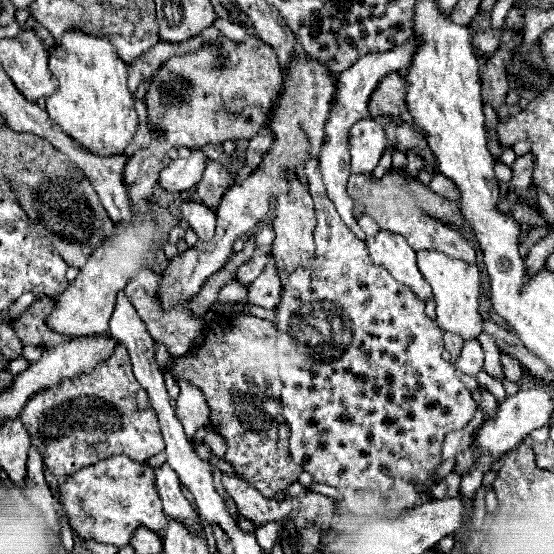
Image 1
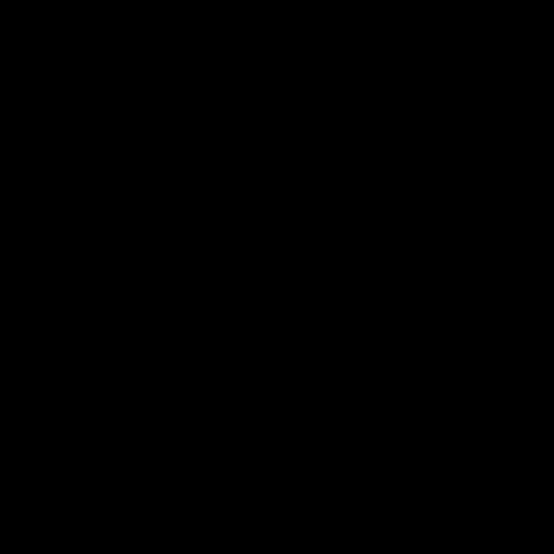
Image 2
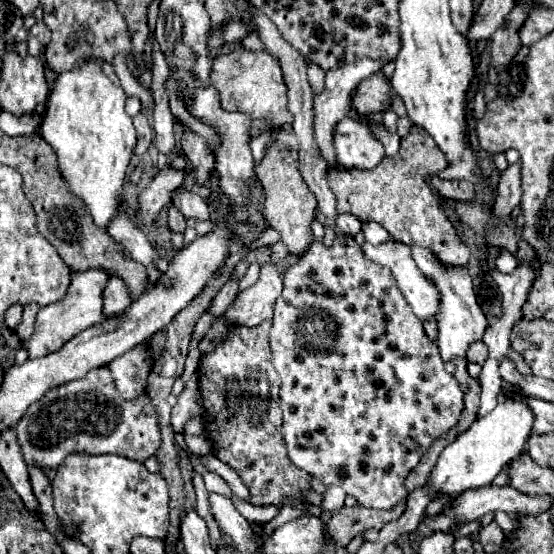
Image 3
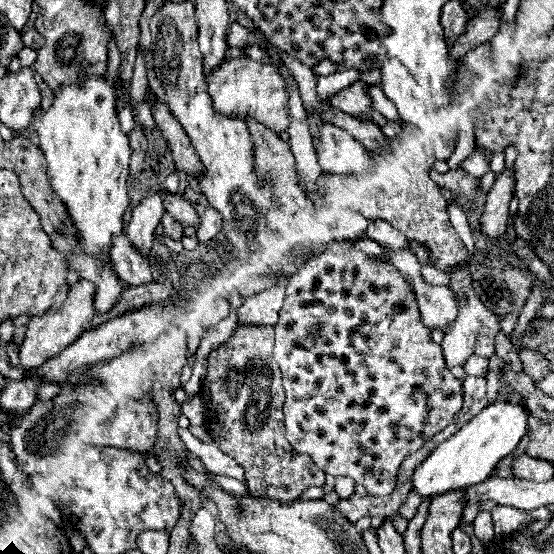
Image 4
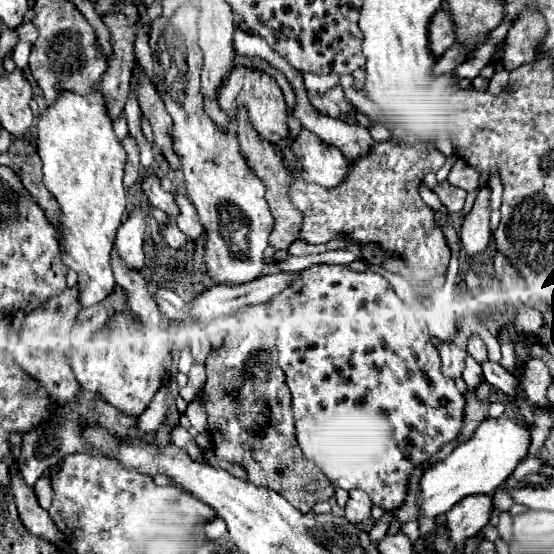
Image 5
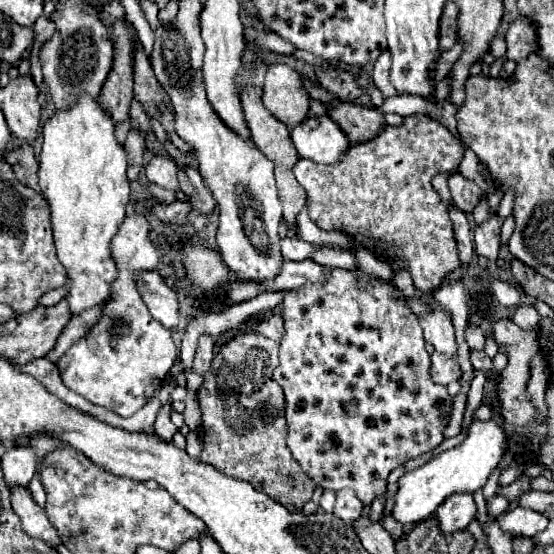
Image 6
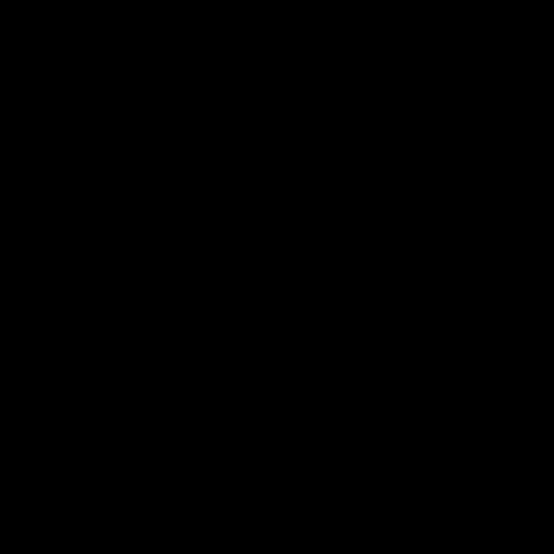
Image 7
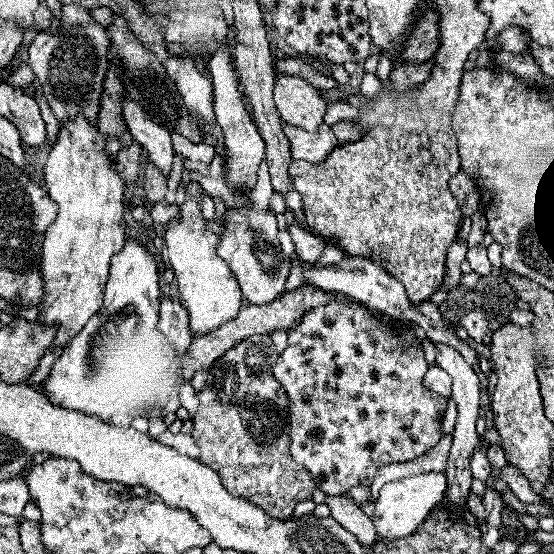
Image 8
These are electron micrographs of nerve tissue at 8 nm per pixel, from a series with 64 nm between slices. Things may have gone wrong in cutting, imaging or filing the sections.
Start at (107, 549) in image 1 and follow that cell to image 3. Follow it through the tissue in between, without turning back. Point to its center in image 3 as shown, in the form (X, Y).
(74, 550)

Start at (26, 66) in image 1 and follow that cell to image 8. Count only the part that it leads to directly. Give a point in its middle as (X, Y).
(24, 112)

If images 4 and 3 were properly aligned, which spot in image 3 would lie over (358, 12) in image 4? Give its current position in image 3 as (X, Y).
(369, 5)

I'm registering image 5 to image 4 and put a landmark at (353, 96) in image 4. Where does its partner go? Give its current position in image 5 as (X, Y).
(342, 102)

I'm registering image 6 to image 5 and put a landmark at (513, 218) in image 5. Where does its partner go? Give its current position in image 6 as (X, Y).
(531, 220)

